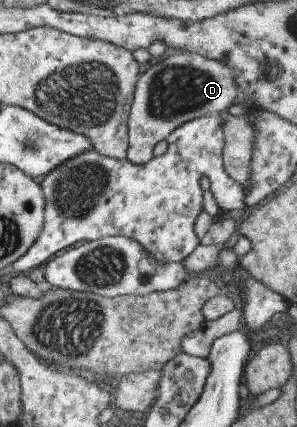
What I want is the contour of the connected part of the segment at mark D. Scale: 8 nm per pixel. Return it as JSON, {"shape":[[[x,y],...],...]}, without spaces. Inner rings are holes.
{"shape":[[[189,51],[173,53],[163,58],[165,59],[143,71],[135,83],[133,103],[127,119],[126,150],[127,161],[135,165],[147,164],[155,145],[167,140],[167,137],[183,123],[226,111],[229,105],[244,99],[237,83],[233,81],[231,69],[225,63]]]}

